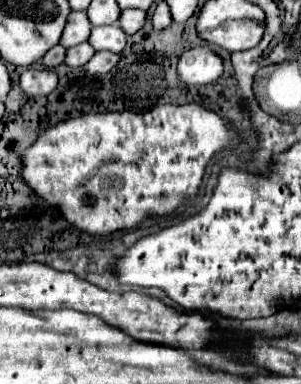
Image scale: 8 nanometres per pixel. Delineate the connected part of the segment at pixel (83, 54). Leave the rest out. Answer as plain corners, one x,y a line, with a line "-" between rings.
83,42
83,44
73,46
73,48
67,50
67,54
65,54
65,64
71,66
71,68
81,68
81,66
85,66
85,64
91,60
93,54
95,54
95,50
93,50
87,42

